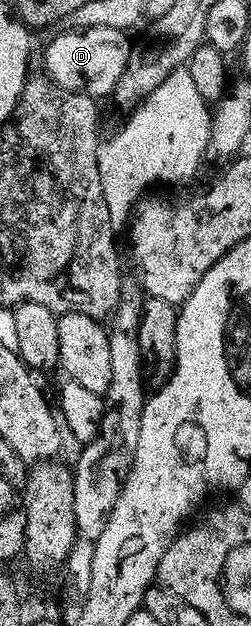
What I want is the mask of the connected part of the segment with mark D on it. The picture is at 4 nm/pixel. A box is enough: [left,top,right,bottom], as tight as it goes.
[44,26,132,100]

